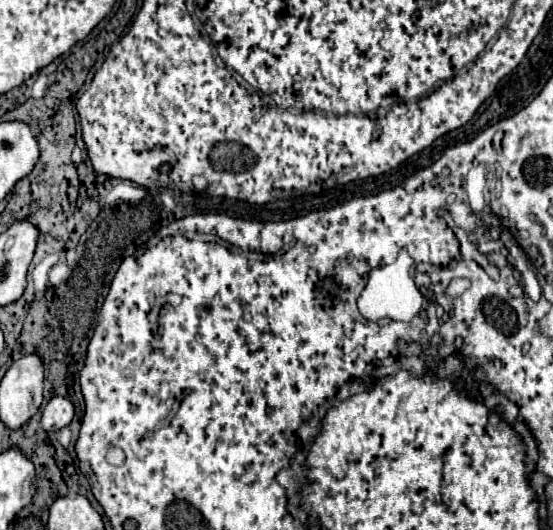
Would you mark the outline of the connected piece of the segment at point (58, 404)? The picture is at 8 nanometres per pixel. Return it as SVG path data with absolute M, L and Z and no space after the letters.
M54 396L48 400L48 404L42 410L42 426L46 432L56 432L70 424L74 416L74 406L68 398Z

